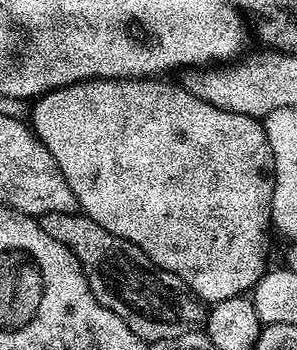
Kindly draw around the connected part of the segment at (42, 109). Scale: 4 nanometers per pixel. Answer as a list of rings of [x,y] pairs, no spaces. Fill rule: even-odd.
[[[153,77],[90,79],[83,83],[72,83],[70,87],[60,87],[57,91],[49,91],[40,96],[32,104],[31,126],[42,145],[51,153],[51,157],[55,157],[67,185],[71,185],[71,193],[75,193],[78,208],[99,225],[103,225],[107,233],[115,233],[115,237],[123,237],[139,245],[139,249],[143,249],[143,253],[147,253],[147,257],[151,257],[157,267],[178,275],[197,294],[197,298],[206,304],[212,305],[252,292],[267,270],[265,250],[269,247],[269,235],[271,236],[273,154],[265,136],[265,128],[257,119],[224,111],[207,101],[199,101],[199,97],[195,97],[176,82],[157,82],[161,81]]]

